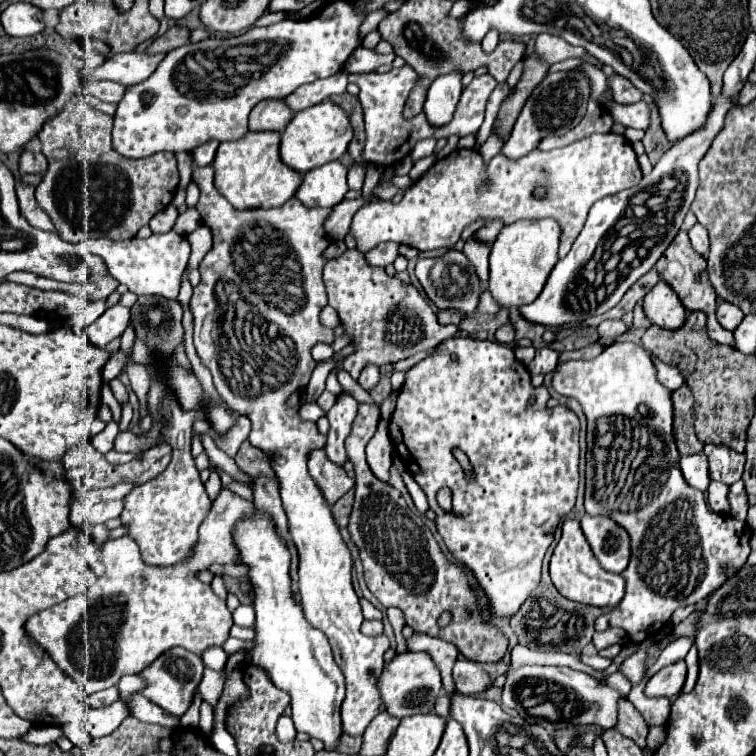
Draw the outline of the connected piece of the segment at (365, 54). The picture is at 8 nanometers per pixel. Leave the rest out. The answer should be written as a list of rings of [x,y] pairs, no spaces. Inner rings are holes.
[[[358,48],[358,50],[350,56],[350,60],[346,62],[344,68],[348,68],[348,73],[350,74],[368,73],[382,66],[382,64],[392,64],[394,58],[396,58],[394,54],[380,56],[380,54],[376,54],[374,50]]]

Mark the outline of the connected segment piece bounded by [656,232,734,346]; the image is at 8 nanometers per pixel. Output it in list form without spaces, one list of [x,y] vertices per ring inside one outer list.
[[[678,232],[678,236],[674,238],[674,242],[666,248],[666,252],[660,256],[660,260],[656,262],[656,270],[658,274],[672,286],[672,290],[678,294],[680,302],[684,304],[686,310],[694,312],[694,310],[702,310],[708,314],[708,336],[712,336],[712,340],[734,346],[734,334],[728,332],[726,328],[720,326],[720,322],[716,320],[716,292],[708,280],[708,272],[706,272],[706,260],[690,246],[688,234],[686,232]]]

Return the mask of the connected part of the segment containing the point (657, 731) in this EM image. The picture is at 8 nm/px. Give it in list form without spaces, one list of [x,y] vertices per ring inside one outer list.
[[[652,726],[650,736],[648,736],[648,746],[656,750],[664,744],[664,740],[666,740],[666,726]]]

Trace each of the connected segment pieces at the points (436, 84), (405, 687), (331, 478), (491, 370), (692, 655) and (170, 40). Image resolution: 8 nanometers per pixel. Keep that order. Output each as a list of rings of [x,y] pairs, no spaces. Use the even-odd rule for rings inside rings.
[[[452,72],[432,82],[428,90],[428,98],[424,102],[424,114],[432,128],[440,128],[452,120],[456,104],[460,100],[460,90],[462,90],[460,80],[462,80],[462,74]]]
[[[406,652],[398,654],[390,664],[386,664],[378,688],[382,694],[382,700],[386,704],[386,712],[396,718],[406,718],[414,714],[426,714],[434,710],[434,700],[442,692],[442,680],[440,670],[432,662],[432,658],[426,652]]]
[[[324,450],[310,452],[308,470],[310,470],[310,476],[316,480],[316,484],[320,486],[328,504],[334,504],[354,486],[354,480],[346,476],[344,468],[336,468],[336,464],[328,462],[328,458],[324,456]]]
[[[458,336],[458,338],[448,338],[446,342],[442,342],[438,348],[436,348],[436,352],[432,354],[432,356],[428,356],[428,358],[424,358],[422,362],[418,362],[416,366],[412,366],[410,370],[408,370],[408,374],[406,374],[406,382],[404,382],[404,386],[398,390],[398,404],[396,404],[396,410],[394,410],[394,414],[392,414],[392,420],[390,420],[390,438],[392,438],[392,442],[394,442],[394,450],[396,450],[396,454],[398,454],[398,458],[404,462],[404,466],[408,468],[408,472],[414,476],[414,480],[420,484],[420,488],[426,492],[426,496],[428,496],[428,502],[430,502],[430,508],[436,512],[436,528],[438,528],[438,532],[440,532],[440,536],[444,538],[444,544],[448,546],[448,550],[464,564],[464,566],[468,566],[472,572],[474,572],[474,576],[476,576],[476,580],[480,582],[480,586],[484,588],[484,592],[488,594],[488,598],[490,598],[490,602],[492,602],[492,612],[498,616],[512,616],[512,612],[516,612],[516,608],[520,608],[520,604],[524,604],[524,600],[528,598],[528,596],[532,596],[530,592],[532,590],[536,590],[536,584],[540,582],[540,566],[542,566],[542,558],[544,558],[544,554],[546,554],[546,550],[548,550],[548,546],[552,544],[552,540],[554,540],[554,530],[556,530],[556,526],[558,526],[558,522],[572,510],[572,506],[574,506],[574,502],[576,502],[576,490],[578,490],[578,454],[580,454],[580,448],[578,448],[578,432],[580,432],[580,424],[578,424],[578,416],[572,412],[572,410],[568,410],[568,408],[548,408],[546,406],[546,402],[548,402],[548,398],[550,398],[550,394],[548,394],[548,390],[544,388],[544,386],[540,386],[540,388],[534,388],[532,390],[532,384],[530,384],[530,372],[528,372],[528,368],[524,366],[524,364],[520,364],[516,358],[514,358],[514,352],[512,352],[512,348],[510,346],[504,346],[504,344],[500,344],[500,342],[490,342],[490,340],[472,340],[472,338],[462,338],[462,336]],[[534,396],[534,404],[530,404],[530,398]],[[454,446],[458,446],[458,448],[462,448],[464,452],[466,452],[466,456],[468,456],[468,460],[470,460],[470,466],[472,466],[472,478],[468,478],[466,476],[466,472],[464,472],[464,468],[460,466],[460,462],[452,456],[452,448]],[[440,488],[450,488],[452,490],[452,510],[454,512],[446,512],[446,510],[442,510],[440,506],[438,506],[438,502],[436,502],[436,494],[438,494],[438,490]]]
[[[693,645],[691,650],[689,650],[684,660],[687,665],[687,676],[682,692],[690,692],[697,682],[699,672],[698,650],[696,650],[695,645]]]
[[[172,26],[164,36],[156,38],[150,46],[150,54],[158,54],[158,52],[170,52],[174,48],[180,48],[184,44],[190,42],[190,30],[188,28],[180,28],[180,26]]]

